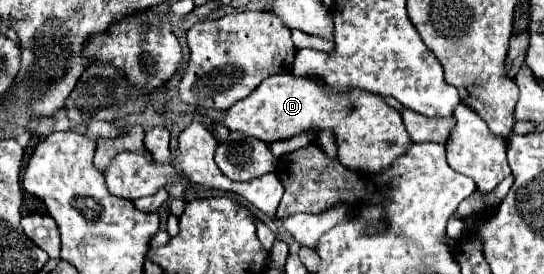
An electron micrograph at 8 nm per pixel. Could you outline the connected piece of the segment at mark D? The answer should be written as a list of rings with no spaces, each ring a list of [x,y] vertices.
[[[282,73],[262,81],[254,93],[226,109],[222,117],[212,119],[204,115],[200,119],[208,129],[220,123],[230,131],[258,137],[268,145],[294,137],[300,133],[300,129],[308,129],[308,125],[320,125],[320,131],[334,129],[338,139],[338,159],[356,173],[378,173],[400,157],[400,153],[404,153],[412,141],[404,129],[400,113],[390,109],[380,95],[350,93],[350,103],[354,105],[352,109],[348,109],[348,97],[344,97],[344,101],[336,105],[336,101],[332,101],[332,97],[328,97],[328,93],[316,85],[316,81],[304,81],[292,73]]]

